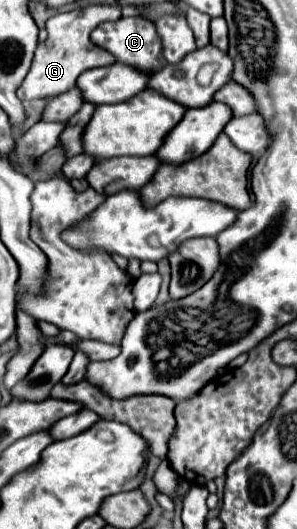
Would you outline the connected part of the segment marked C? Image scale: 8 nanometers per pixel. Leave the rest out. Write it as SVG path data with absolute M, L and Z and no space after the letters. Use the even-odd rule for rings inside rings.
M121 17L117 21L101 23L91 33L91 41L97 47L113 53L113 57L117 61L123 61L129 67L141 69L143 73L155 73L155 71L159 71L159 69L165 67L161 37L159 37L159 33L155 29L155 23L151 23L149 19L143 19L143 17Z

